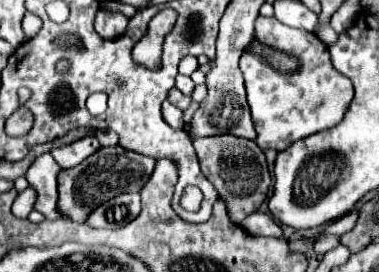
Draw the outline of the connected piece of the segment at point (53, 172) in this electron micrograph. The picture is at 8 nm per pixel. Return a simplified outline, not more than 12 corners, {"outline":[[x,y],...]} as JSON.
{"outline":[[49,152],[37,156],[25,178],[37,192],[39,210],[59,220],[57,174]]}

